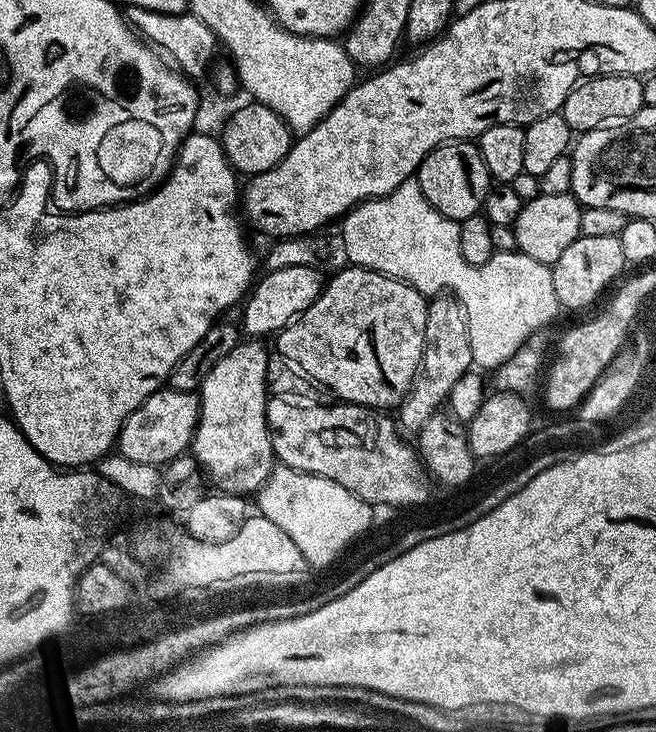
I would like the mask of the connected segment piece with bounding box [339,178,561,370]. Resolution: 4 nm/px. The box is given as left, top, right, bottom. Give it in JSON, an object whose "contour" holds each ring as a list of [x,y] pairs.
{"contour":[[[409,178],[406,182],[402,182],[390,194],[385,196],[376,196],[372,200],[364,200],[361,204],[356,205],[355,208],[349,208],[342,217],[340,228],[340,240],[344,243],[344,252],[348,255],[347,263],[357,268],[369,268],[375,272],[380,272],[384,276],[393,276],[396,280],[400,280],[403,284],[414,286],[419,292],[428,294],[436,294],[444,288],[448,283],[452,283],[456,287],[455,295],[458,297],[460,304],[464,308],[464,313],[468,319],[469,336],[470,336],[470,350],[473,351],[472,363],[479,366],[481,369],[489,368],[495,370],[500,367],[502,362],[506,362],[517,352],[522,345],[536,332],[541,331],[556,316],[556,308],[561,307],[559,298],[554,294],[554,282],[552,281],[552,269],[549,265],[542,262],[534,262],[534,258],[530,258],[526,254],[522,254],[519,250],[514,252],[496,252],[484,264],[465,264],[458,259],[458,234],[460,233],[460,226],[457,221],[446,218],[438,209],[431,204],[426,198],[426,194],[422,194],[422,186],[416,179]]]}

